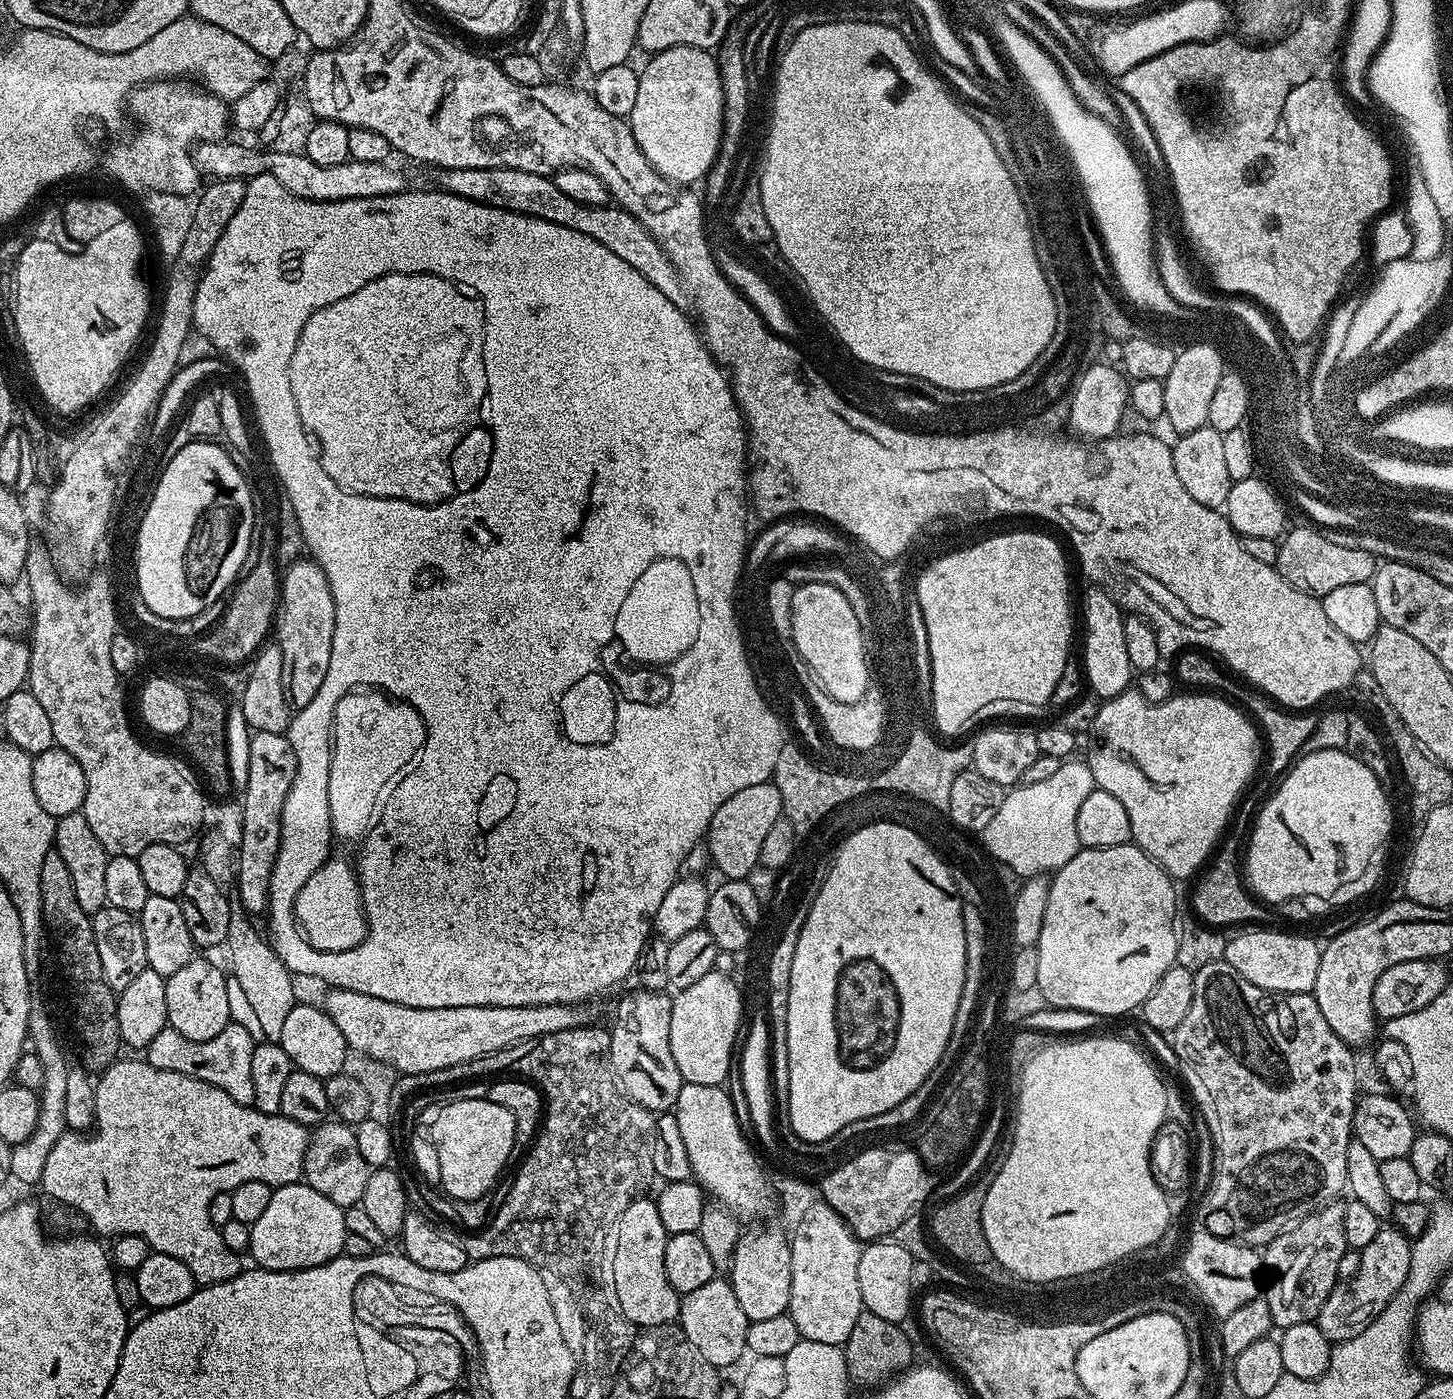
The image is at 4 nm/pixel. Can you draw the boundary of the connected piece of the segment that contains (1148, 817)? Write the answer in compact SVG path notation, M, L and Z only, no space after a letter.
M1129 690L1103 701L1097 710L1097 718L1091 726L1091 731L1093 733L1096 732L1096 745L1093 746L1092 753L1086 756L1086 763L1088 763L1090 770L1094 774L1096 787L1106 790L1106 794L1114 794L1114 798L1118 798L1118 802L1122 802L1122 806L1126 806L1126 814L1130 817L1132 840L1136 847L1141 848L1148 857L1155 860L1172 877L1173 881L1188 882L1209 863L1214 849L1221 843L1222 837L1225 835L1225 833L1223 834L1224 827L1227 826L1228 819L1232 816L1232 807L1235 806L1236 799L1243 794L1244 787L1248 784L1248 779L1256 772L1256 740L1258 744L1258 728L1251 719L1248 721L1230 701L1223 700L1220 697L1223 695L1180 695L1173 694L1166 702L1151 704L1150 702L1146 702L1146 698L1142 698L1140 692Z

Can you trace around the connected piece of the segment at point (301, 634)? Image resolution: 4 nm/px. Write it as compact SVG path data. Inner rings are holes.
M299 558L283 569L280 598L274 621L274 640L282 652L282 694L289 709L310 706L326 666L330 666L330 646L334 638L334 598L326 574L311 558Z

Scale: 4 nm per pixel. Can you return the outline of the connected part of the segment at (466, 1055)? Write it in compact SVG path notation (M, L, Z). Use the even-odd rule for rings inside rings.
M328 988L322 1007L324 1013L342 1030L349 1048L360 1051L377 1063L397 1073L409 1076L430 1070L446 1070L450 1066L465 1064L503 1048L523 1045L523 1040L535 1042L542 1036L558 1034L562 1030L579 1028L585 1023L579 1007L571 1004L547 1004L546 1006L454 1006L453 1008L415 1008L398 1002L386 1002L386 998L370 998L370 994L358 994L358 990Z

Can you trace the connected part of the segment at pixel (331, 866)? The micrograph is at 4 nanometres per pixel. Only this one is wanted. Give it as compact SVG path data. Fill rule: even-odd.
M329 858L318 870L314 870L314 874L306 878L302 890L298 890L294 920L303 939L308 940L312 948L323 952L345 952L361 944L366 921L355 867L344 860Z

